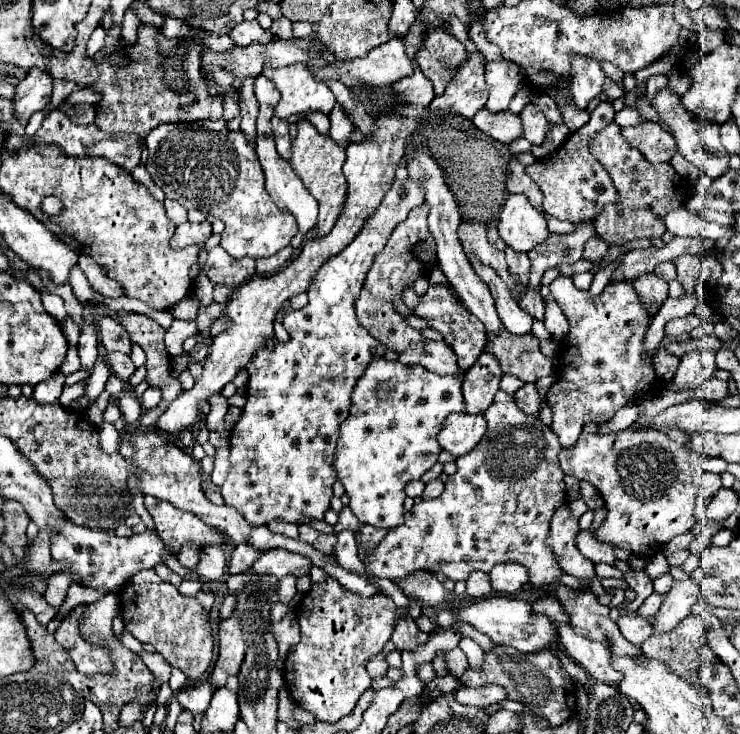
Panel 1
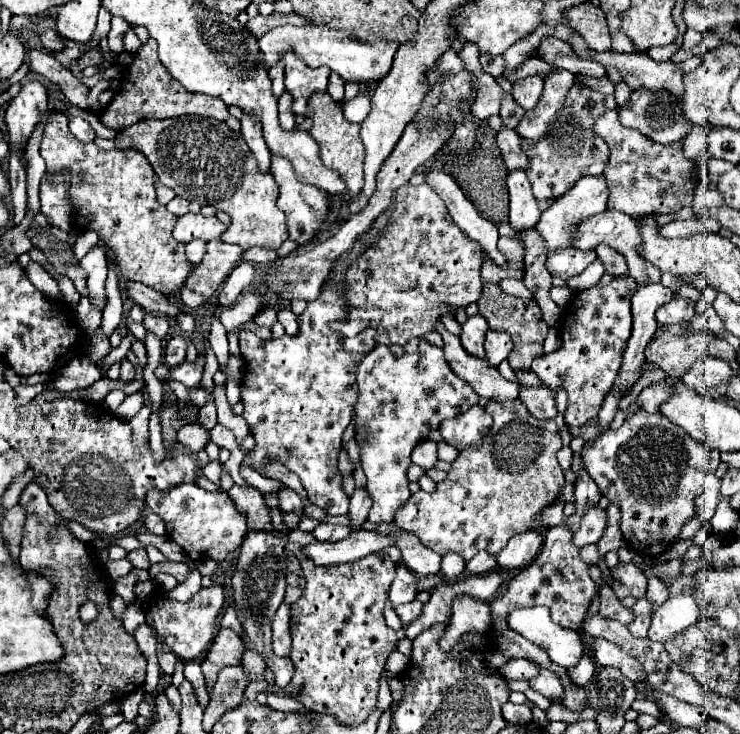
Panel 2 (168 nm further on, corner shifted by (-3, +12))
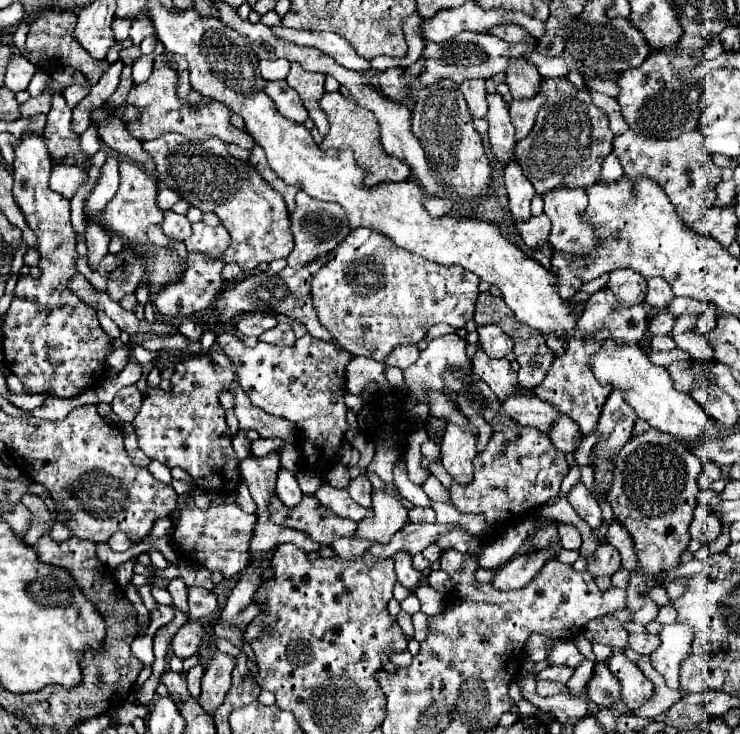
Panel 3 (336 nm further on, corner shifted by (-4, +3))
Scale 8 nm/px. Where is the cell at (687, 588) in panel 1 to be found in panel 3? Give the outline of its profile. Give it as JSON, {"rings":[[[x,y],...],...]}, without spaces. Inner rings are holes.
{"rings":[[[687,623],[663,625],[659,633],[661,645],[651,653],[651,665],[657,669],[671,689],[679,689],[679,667],[691,651],[693,629]]]}

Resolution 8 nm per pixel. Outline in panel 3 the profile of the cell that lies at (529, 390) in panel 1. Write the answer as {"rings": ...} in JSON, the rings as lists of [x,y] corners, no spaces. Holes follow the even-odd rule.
{"rings":[[[559,415],[557,421],[551,425],[549,437],[551,437],[553,445],[559,451],[569,453],[569,451],[575,451],[577,449],[577,441],[579,441],[581,433],[579,433],[575,421],[571,421],[567,415]]]}

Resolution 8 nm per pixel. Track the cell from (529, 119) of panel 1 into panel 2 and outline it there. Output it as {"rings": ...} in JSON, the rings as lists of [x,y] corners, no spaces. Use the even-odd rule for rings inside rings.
{"rings":[[[530,76],[530,78],[518,80],[512,84],[512,96],[524,110],[530,110],[536,106],[536,102],[542,96],[542,84],[544,82],[540,76]]]}

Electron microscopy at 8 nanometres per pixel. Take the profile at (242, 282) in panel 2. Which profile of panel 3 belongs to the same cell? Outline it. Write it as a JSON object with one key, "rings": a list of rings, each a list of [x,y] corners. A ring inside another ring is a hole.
{"rings":[[[247,313],[247,315],[241,315],[239,321],[237,321],[237,329],[243,333],[243,335],[255,335],[259,337],[261,333],[273,329],[277,325],[277,317],[275,315],[263,315],[263,313]]]}

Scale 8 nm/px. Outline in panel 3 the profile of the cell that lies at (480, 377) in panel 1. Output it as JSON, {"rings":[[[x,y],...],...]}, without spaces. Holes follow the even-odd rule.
{"rings":[[[483,325],[483,327],[477,327],[477,333],[479,333],[479,345],[489,357],[501,359],[513,351],[513,341],[507,333],[501,331],[501,327]]]}

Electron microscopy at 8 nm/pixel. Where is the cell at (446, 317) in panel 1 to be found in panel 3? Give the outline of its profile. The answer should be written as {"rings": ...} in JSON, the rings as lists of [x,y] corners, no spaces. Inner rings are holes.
{"rings":[[[479,347],[473,355],[473,373],[477,373],[477,377],[481,377],[491,387],[497,399],[515,393],[517,375],[513,373],[511,363],[507,359],[491,359]]]}

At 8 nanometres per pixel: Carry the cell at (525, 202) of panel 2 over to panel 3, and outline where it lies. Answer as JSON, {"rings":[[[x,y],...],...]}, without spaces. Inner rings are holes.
{"rings":[[[517,161],[505,167],[505,189],[509,195],[509,209],[515,221],[527,221],[531,217],[531,199],[535,197],[533,185],[523,175]]]}

